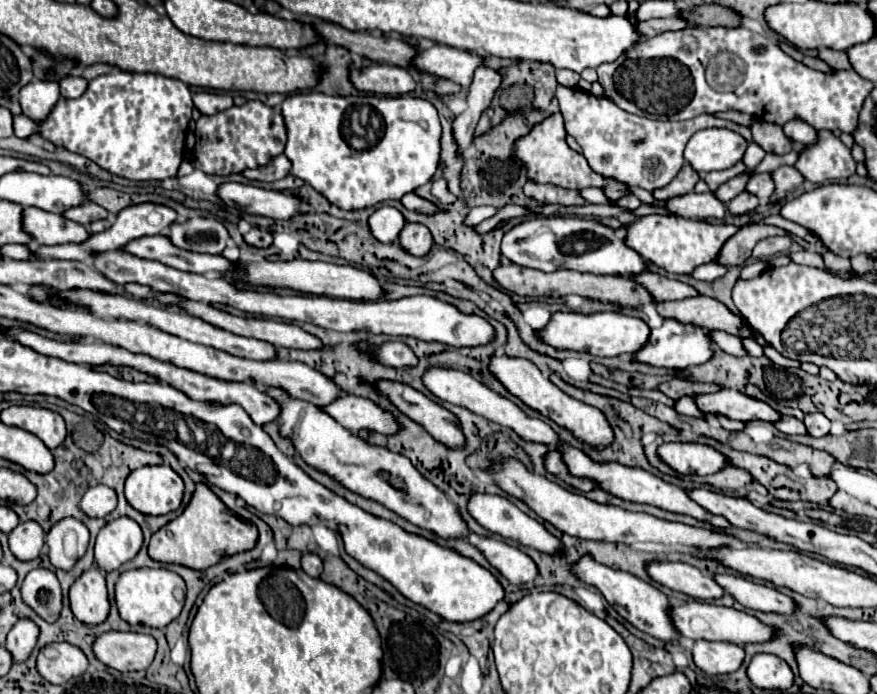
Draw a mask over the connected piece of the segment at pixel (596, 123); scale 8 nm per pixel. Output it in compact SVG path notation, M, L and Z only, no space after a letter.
M561 84L557 85L555 97L559 98L559 108L565 118L565 130L569 136L577 140L589 166L597 174L615 178L627 186L645 188L649 192L653 192L655 188L667 186L677 176L677 172L685 162L683 158L685 144L697 130L713 128L713 126L733 128L735 132L741 132L741 136L751 140L749 128L715 116L695 116L693 120L685 120L685 122L649 120L617 108L605 96L597 98L579 88L570 88Z

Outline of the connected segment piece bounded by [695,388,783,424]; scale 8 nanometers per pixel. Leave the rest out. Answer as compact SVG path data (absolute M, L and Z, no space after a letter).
M721 388L715 394L695 396L695 402L701 412L723 414L731 420L741 420L741 422L767 420L773 424L783 420L783 416L777 410L773 410L767 402L751 398L745 392L735 390L735 388Z

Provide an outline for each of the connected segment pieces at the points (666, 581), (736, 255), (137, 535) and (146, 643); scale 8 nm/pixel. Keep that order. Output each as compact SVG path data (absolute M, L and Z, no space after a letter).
M649 562L645 570L655 582L697 600L715 600L725 594L711 576L701 574L695 566L685 562Z
M769 224L743 226L725 242L725 248L721 248L721 256L717 258L717 262L725 266L741 266L747 258L751 258L751 250L759 240L772 236L785 236L785 230Z
M121 516L117 520L107 522L95 542L95 564L111 572L119 568L121 564L129 562L143 544L143 532L139 524L127 516Z
M105 632L93 642L95 656L119 672L147 670L153 662L157 642L153 636L135 632Z

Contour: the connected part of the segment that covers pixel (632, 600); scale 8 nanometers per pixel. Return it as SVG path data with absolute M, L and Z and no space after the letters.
M581 556L581 560L577 560L571 566L571 574L575 574L581 582L595 586L605 600L627 620L631 622L635 628L639 628L641 632L647 632L659 640L673 640L677 638L677 632L669 620L669 600L663 592L659 592L655 586L639 580L637 576L629 574L629 572L617 572L613 568L605 568L603 564L597 564L591 556Z

